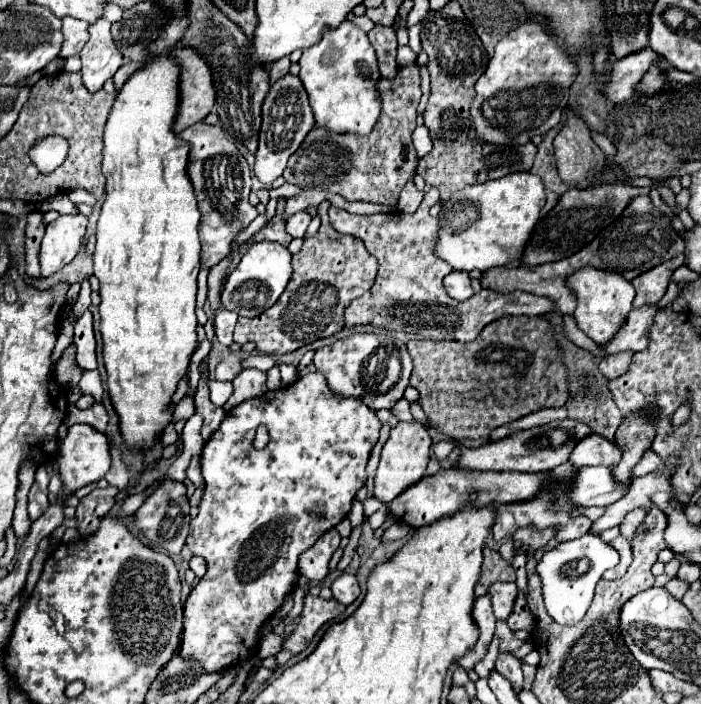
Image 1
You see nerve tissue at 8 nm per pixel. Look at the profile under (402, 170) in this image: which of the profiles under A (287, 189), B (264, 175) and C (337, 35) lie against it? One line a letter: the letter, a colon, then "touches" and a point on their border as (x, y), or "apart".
A: touches (294, 184)
B: touches (297, 149)
C: touches (355, 132)

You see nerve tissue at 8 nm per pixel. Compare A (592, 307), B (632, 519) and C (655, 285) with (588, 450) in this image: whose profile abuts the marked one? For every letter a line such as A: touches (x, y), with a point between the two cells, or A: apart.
A: apart
B: apart
C: apart

